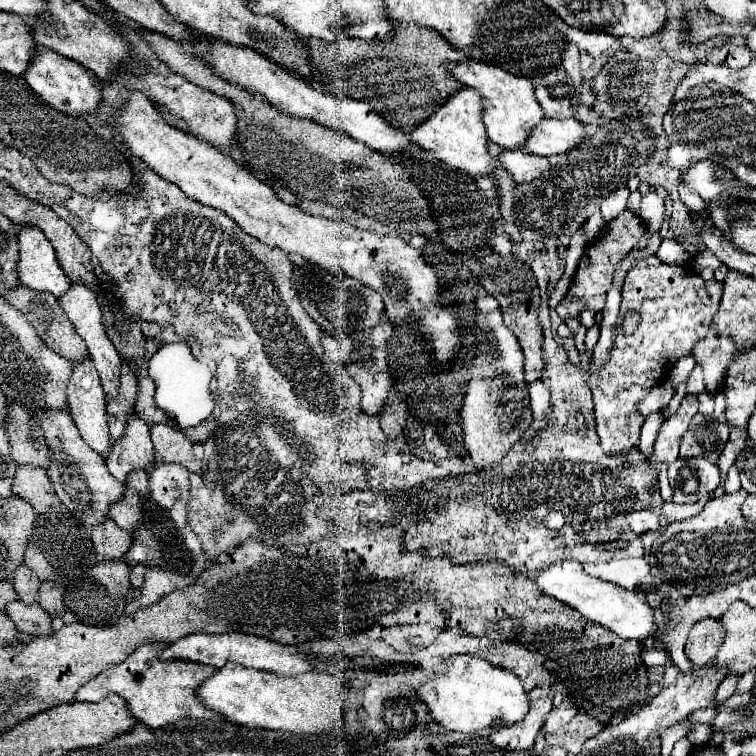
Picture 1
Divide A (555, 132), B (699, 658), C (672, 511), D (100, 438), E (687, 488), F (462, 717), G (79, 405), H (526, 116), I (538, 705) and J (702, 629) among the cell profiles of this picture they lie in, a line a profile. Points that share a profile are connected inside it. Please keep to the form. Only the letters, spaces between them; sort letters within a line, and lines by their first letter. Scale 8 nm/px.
A
B J
C
D G
E
F
H
I

